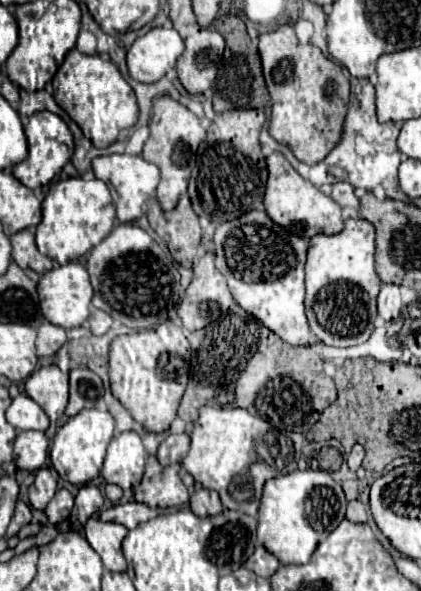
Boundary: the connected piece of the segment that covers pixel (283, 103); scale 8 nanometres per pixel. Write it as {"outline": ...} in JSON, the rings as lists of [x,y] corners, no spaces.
{"outline":[[[285,24],[275,32],[265,32],[259,36],[259,54],[263,60],[263,76],[271,96],[271,122],[269,134],[291,148],[297,160],[305,164],[321,162],[339,142],[343,134],[343,122],[349,104],[349,80],[343,76],[341,66],[323,56],[323,52],[313,44],[301,44],[295,30]]]}

